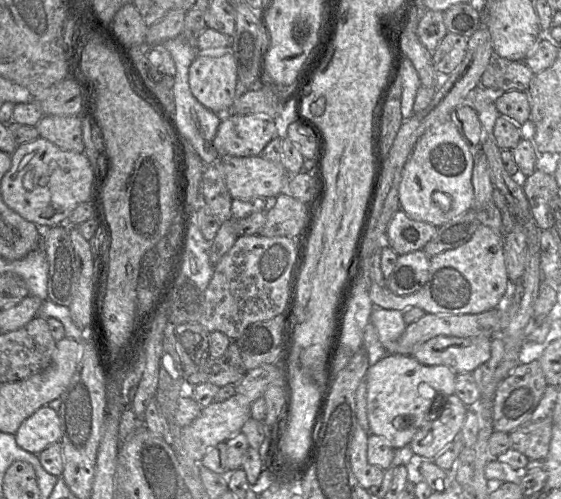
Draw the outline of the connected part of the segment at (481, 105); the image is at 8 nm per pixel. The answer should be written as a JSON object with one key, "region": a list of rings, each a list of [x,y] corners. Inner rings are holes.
{"region":[[[479,82],[479,85],[472,89],[461,103],[477,112],[483,132],[486,134],[493,134],[495,122],[500,116],[495,101],[503,93],[500,89],[487,89]]]}

